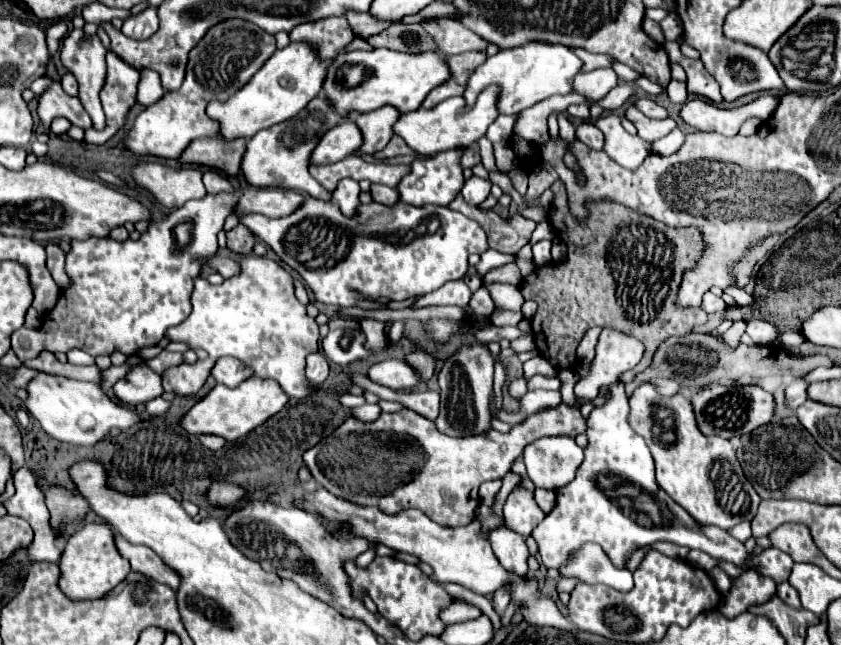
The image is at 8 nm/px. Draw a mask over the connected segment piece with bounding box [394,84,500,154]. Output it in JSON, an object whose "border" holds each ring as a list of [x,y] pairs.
{"border":[[[488,86],[484,88],[484,92],[478,94],[476,102],[472,108],[466,110],[466,100],[464,96],[454,96],[454,98],[446,98],[444,102],[440,102],[438,106],[426,110],[426,108],[418,108],[414,112],[408,112],[406,116],[402,116],[394,130],[398,136],[402,136],[406,140],[406,144],[410,148],[414,148],[420,154],[438,154],[456,146],[472,146],[478,138],[482,138],[488,130],[488,126],[498,118],[498,86]]]}

